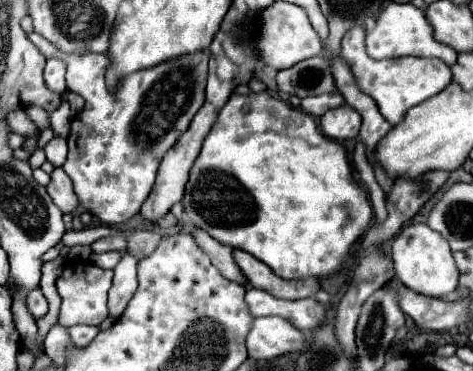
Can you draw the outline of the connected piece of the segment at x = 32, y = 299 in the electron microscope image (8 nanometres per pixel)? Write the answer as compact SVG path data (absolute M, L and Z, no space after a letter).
M33 289L27 297L27 309L35 319L41 319L47 315L47 299L43 297L41 289Z

